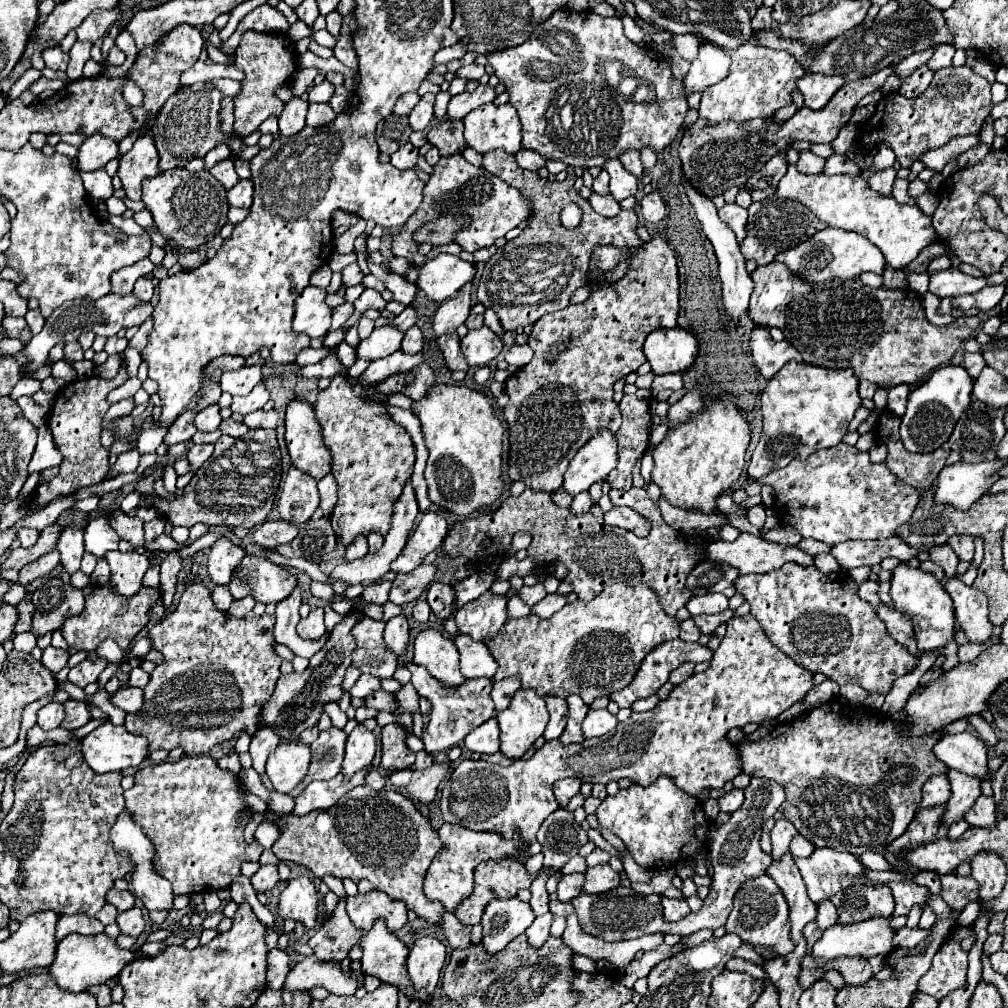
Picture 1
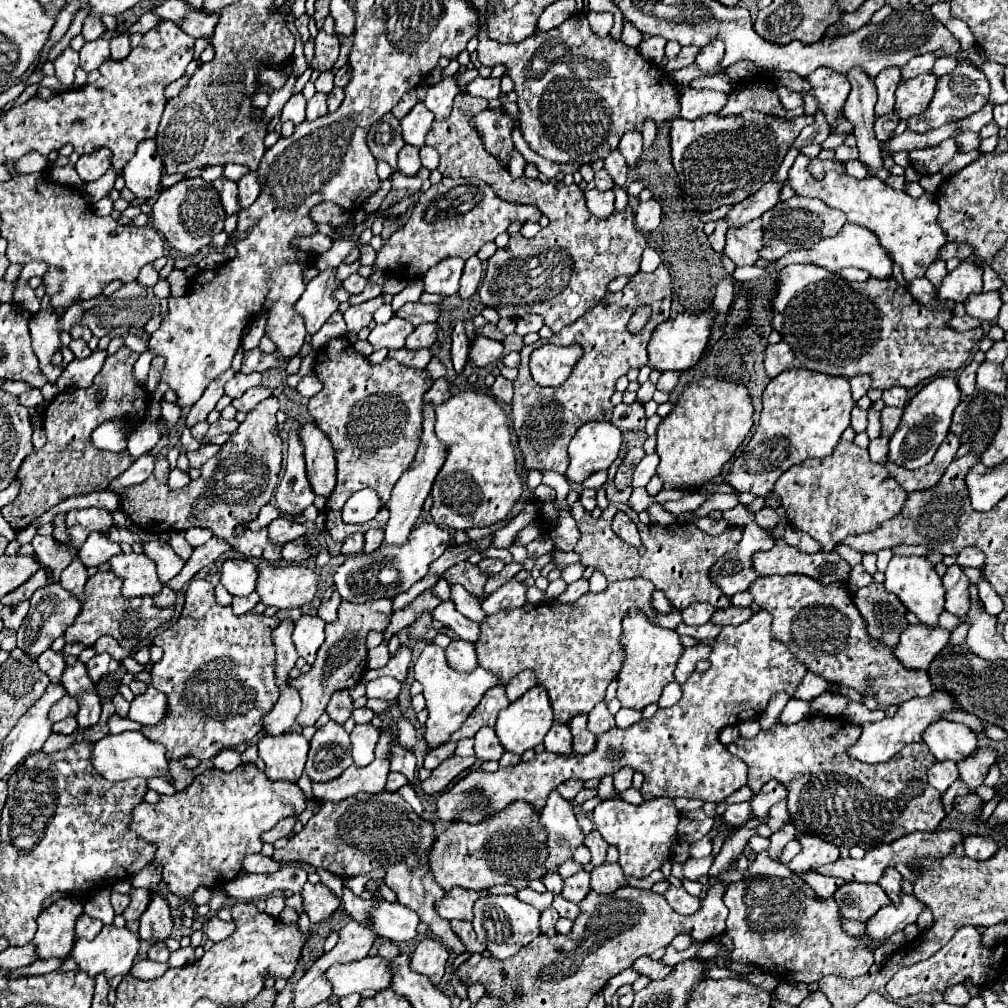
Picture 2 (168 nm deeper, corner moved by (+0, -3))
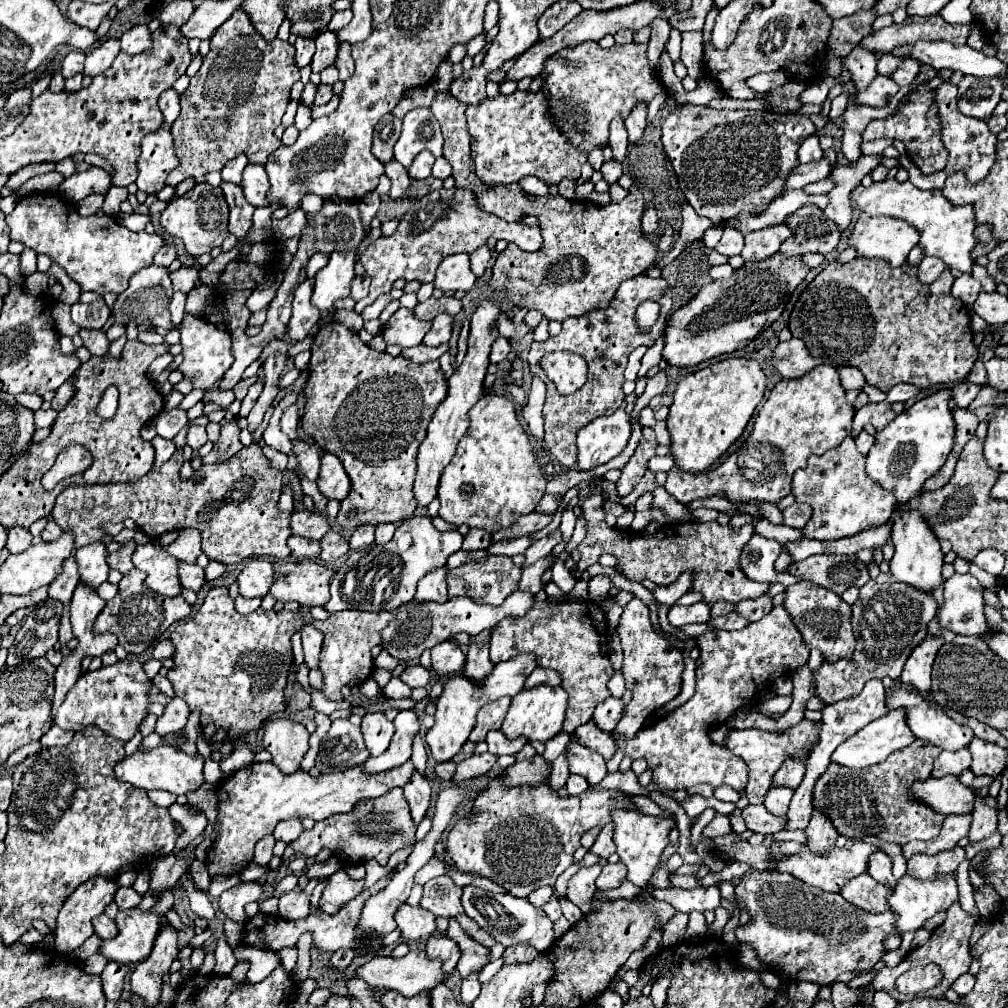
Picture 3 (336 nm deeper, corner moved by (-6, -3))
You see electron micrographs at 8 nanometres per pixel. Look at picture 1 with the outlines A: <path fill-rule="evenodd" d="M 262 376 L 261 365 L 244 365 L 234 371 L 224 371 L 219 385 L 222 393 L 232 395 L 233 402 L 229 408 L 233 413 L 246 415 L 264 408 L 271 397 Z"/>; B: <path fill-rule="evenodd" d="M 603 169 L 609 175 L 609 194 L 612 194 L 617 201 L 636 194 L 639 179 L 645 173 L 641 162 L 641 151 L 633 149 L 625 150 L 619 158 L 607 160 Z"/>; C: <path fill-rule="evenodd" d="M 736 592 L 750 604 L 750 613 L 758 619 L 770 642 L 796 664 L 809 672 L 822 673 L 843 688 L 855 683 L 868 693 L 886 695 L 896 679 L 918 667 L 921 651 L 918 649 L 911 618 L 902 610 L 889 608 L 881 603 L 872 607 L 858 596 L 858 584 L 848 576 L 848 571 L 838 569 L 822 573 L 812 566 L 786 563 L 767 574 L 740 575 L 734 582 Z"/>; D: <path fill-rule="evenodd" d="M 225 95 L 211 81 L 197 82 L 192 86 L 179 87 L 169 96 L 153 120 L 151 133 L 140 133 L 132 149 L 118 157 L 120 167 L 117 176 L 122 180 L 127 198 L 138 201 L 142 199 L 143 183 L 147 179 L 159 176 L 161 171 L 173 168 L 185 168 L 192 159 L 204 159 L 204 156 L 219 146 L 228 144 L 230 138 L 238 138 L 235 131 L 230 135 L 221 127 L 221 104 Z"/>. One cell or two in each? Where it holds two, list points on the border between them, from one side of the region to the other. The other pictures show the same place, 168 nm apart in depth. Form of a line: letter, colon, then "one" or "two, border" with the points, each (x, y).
A: two, border (263, 381), (255, 385), (245, 395), (233, 397)
B: two, border (619, 158), (619, 161), (638, 179)
C: two, border (875, 607), (875, 611), (887, 632), (903, 647), (918, 657)
D: two, border (151, 133), (150, 135), (158, 155), (158, 168), (160, 171)

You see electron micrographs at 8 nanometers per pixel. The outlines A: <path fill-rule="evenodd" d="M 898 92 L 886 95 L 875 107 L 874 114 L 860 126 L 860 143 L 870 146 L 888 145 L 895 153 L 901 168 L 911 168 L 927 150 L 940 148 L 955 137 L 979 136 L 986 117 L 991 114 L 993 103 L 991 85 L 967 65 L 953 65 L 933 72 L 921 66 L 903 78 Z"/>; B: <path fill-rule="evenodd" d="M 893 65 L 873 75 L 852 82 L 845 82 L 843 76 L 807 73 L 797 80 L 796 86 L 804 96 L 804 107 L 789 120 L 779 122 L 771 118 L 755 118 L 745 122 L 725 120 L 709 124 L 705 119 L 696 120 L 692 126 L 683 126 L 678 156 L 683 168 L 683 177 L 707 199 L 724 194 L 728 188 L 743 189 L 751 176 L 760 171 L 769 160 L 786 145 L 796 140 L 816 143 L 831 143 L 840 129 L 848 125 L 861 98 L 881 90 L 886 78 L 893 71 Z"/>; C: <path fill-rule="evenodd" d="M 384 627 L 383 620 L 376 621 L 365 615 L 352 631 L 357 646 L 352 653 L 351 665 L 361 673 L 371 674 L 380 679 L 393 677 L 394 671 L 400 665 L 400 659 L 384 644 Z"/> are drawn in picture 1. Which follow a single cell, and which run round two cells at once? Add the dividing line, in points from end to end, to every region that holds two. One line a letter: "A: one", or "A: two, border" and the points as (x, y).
A: two, border (934, 72), (928, 87), (916, 98), (906, 98), (896, 93)
B: two, border (845, 82), (820, 110), (812, 110), (804, 106)
C: one

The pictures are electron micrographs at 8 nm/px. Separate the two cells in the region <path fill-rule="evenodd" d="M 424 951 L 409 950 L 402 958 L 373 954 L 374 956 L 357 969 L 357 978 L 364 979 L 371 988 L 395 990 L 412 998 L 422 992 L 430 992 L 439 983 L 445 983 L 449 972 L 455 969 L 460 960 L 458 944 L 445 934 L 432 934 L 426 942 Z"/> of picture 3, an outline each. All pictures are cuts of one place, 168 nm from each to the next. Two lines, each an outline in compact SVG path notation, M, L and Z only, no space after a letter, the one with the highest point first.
M432 934L425 945L426 956L430 959L440 959L443 971L449 974L460 960L461 950L458 944L445 934Z
M409 950L409 953L402 958L394 956L384 957L384 955L373 954L374 956L363 963L357 969L357 978L364 979L365 983L371 988L380 988L385 990L395 990L412 998L422 992L430 992L439 983L445 983L447 973L443 971L443 964L440 959L430 959L426 952Z

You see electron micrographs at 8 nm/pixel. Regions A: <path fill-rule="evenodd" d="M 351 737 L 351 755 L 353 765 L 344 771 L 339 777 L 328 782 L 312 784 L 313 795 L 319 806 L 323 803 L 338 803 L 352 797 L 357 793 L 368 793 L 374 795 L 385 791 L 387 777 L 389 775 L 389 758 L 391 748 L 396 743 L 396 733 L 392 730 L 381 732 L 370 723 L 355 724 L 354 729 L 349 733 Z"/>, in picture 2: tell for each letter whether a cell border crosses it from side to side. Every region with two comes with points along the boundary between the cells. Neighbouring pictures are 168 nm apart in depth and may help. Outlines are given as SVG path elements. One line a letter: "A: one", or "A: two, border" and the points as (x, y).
A: two, border (381, 732), (371, 761), (364, 766), (353, 764)

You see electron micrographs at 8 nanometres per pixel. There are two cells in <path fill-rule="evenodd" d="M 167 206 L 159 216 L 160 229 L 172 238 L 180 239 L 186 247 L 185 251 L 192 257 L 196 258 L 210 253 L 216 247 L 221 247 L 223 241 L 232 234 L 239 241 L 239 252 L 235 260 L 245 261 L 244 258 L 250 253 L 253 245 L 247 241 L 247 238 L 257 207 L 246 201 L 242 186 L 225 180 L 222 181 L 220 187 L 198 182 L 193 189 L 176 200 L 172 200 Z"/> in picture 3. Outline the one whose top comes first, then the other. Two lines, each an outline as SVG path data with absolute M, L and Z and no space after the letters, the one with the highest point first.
M223 180L220 188L229 208L228 231L239 241L239 252L236 261L245 261L244 258L251 251L253 243L247 241L253 224L253 214L257 207L248 203L242 186Z
M198 182L193 189L172 200L167 206L159 216L160 229L172 238L180 239L186 247L185 251L192 257L196 258L221 247L231 234L228 231L229 208L220 187Z

